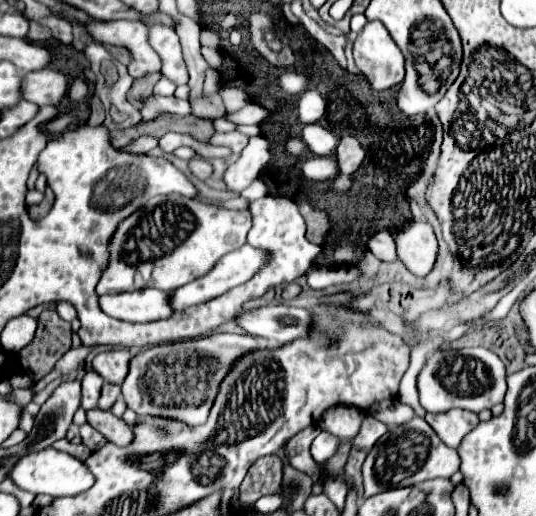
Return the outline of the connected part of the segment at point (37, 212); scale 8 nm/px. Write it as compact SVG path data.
M47 188L47 190L45 190L45 200L43 200L41 204L37 204L37 206L29 206L29 216L31 216L33 220L45 218L45 214L49 214L49 210L51 210L53 200L55 200L55 196L53 196L53 192Z

